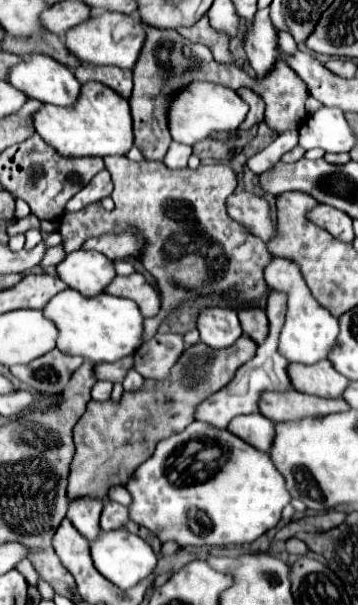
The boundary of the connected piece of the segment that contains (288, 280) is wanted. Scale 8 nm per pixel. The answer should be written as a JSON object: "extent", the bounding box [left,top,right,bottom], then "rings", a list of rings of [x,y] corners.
{"extent":[264,255,338,365],"rings":[[[272,255],[270,265],[264,269],[264,279],[268,283],[268,287],[272,289],[280,289],[288,295],[288,311],[286,311],[286,323],[280,331],[280,343],[278,343],[278,353],[282,357],[286,357],[290,363],[304,363],[304,365],[312,365],[320,359],[328,357],[328,349],[332,349],[332,345],[336,345],[336,337],[338,337],[338,319],[332,317],[324,307],[320,307],[310,289],[306,287],[300,267],[294,261],[288,261],[284,257],[276,257]]]}

